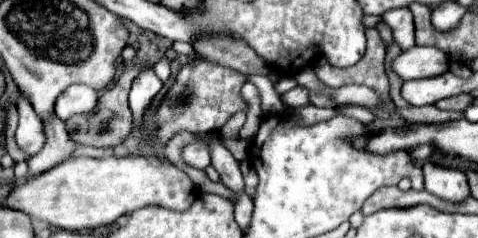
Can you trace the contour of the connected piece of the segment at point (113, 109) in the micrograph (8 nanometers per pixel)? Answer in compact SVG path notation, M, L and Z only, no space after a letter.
M144 65L140 67L128 67L122 75L120 75L120 83L116 81L110 89L106 89L102 93L102 97L98 99L96 109L90 115L76 115L72 119L66 121L68 127L68 135L72 141L80 143L80 145L90 145L90 147L114 147L120 145L132 131L132 111L128 107L128 93L130 93L130 83L132 79L144 69Z

